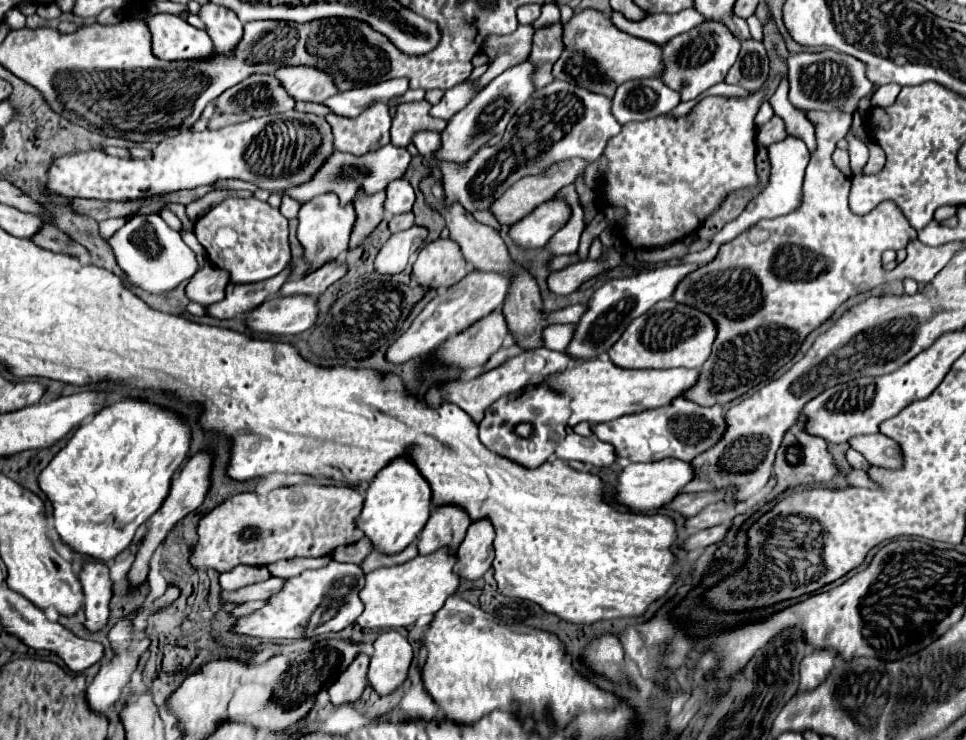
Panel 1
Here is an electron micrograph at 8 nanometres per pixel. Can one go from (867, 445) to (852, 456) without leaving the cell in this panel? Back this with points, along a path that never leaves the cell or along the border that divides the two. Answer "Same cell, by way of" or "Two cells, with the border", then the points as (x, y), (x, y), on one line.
Two cells, with the border (851, 448), (854, 448), (858, 453), (861, 453), (862, 457), (865, 457), (872, 464), (872, 466)

